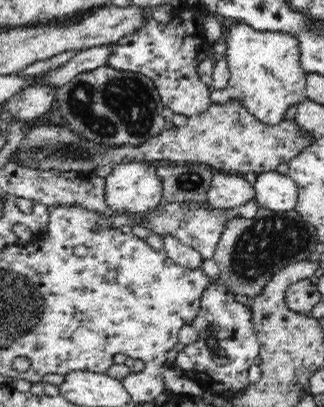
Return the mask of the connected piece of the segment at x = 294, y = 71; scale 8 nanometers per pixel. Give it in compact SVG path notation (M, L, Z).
M239 22L226 30L224 39L227 44L225 57L228 61L230 78L226 88L211 88L210 100L212 103L222 104L222 102L232 98L241 100L248 112L262 121L262 123L276 125L282 122L286 111L292 104L298 104L307 99L308 72L306 72L305 68L302 68L301 48L297 36L283 30L256 30L245 22Z

